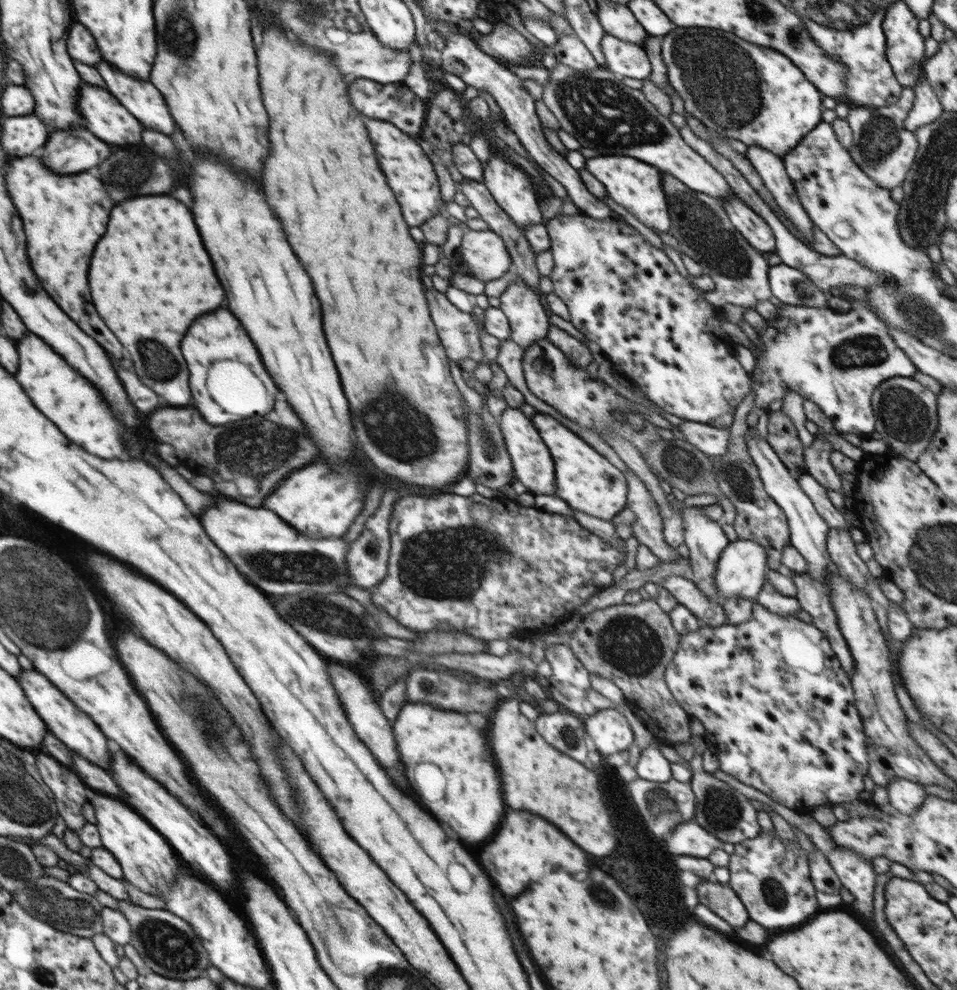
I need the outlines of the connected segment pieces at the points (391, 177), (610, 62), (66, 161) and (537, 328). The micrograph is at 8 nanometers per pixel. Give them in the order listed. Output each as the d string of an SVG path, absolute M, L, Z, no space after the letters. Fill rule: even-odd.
M366 116L364 124L368 128L370 140L372 140L374 150L378 154L376 158L380 162L380 168L382 168L384 176L386 176L386 182L396 194L396 200L402 206L402 214L404 214L404 220L408 222L408 226L420 226L424 220L441 214L444 201L440 198L436 173L432 168L432 164L430 164L430 160L428 160L428 156L418 146L418 142L412 140L408 134L400 132L390 122L372 120L372 118Z
M605 33L601 49L606 58L606 69L614 75L642 81L649 79L652 65L644 47Z
M80 128L78 132L56 132L53 130L50 134L50 142L46 144L46 148L38 150L38 156L42 156L42 162L54 174L78 174L82 170L88 170L88 168L104 162L110 156L110 146L84 128Z
M515 280L499 296L499 309L508 317L510 339L526 350L534 343L547 338L552 326L544 308L542 296L538 296L527 284Z

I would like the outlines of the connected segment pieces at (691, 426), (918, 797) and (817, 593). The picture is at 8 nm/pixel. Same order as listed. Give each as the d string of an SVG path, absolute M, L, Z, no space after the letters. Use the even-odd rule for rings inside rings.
M684 421L678 427L692 446L708 456L722 456L728 450L729 428L714 428L694 421Z
M894 777L887 782L889 802L904 814L912 814L925 801L924 784Z
M783 570L783 572L791 577L796 584L796 597L802 606L802 610L812 617L813 624L827 636L832 650L839 658L842 668L847 672L846 676L852 678L855 671L855 660L837 625L836 612L831 606L825 586L822 586L818 580L810 580L810 576L806 576L805 573L798 576L798 574L792 574L788 570Z

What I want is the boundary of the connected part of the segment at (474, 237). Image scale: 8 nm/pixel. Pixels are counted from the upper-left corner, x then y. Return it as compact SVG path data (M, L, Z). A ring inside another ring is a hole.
M490 229L465 230L457 254L467 274L484 283L513 270L502 238Z

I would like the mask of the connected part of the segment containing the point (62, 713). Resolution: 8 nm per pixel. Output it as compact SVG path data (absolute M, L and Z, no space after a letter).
M23 669L17 677L18 684L25 692L25 696L30 700L34 709L42 716L42 720L50 732L58 740L61 740L74 752L78 752L82 758L90 760L92 764L98 764L104 770L110 770L110 752L108 752L108 742L100 726L82 709L73 703L48 677L43 676L36 669Z

